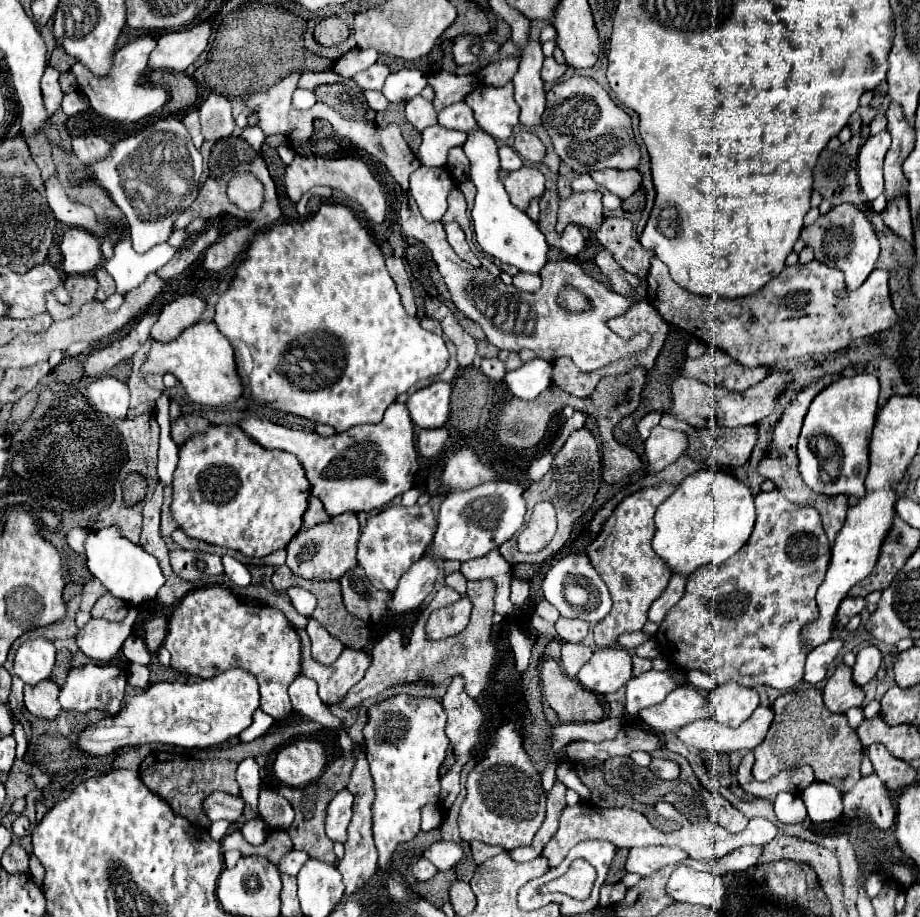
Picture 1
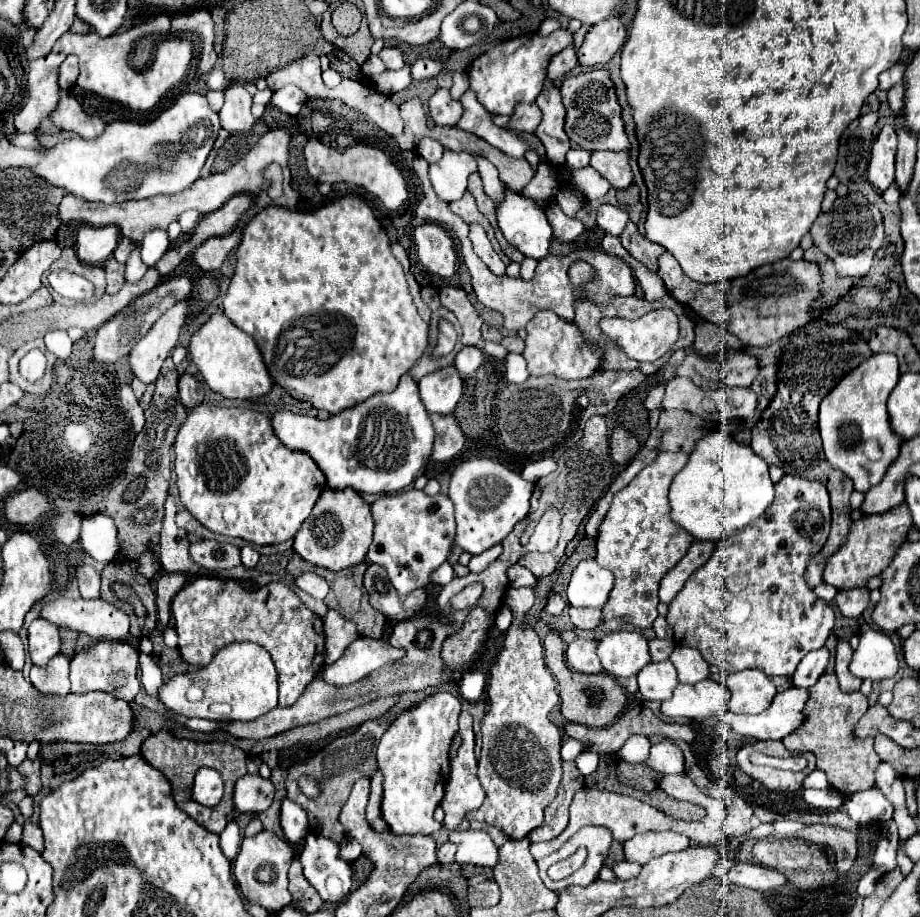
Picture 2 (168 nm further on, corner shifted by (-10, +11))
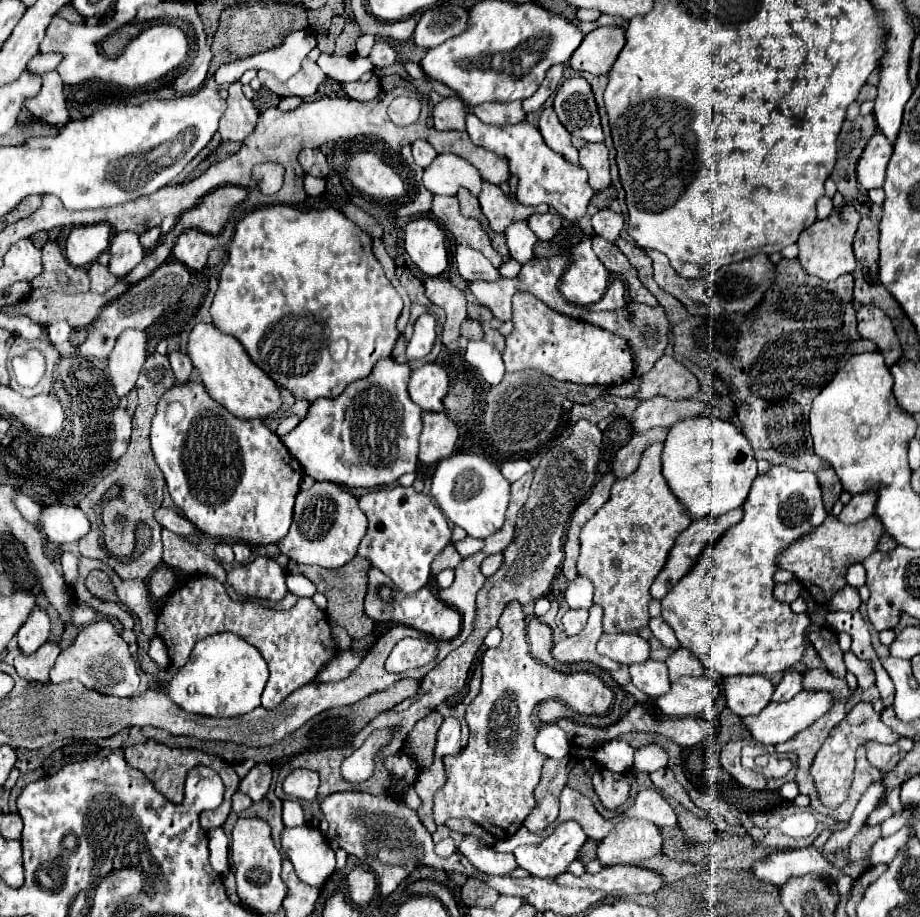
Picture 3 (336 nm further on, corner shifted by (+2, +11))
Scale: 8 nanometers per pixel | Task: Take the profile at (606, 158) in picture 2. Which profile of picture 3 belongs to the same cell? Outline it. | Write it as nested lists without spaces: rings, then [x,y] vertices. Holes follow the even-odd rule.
[[[588,143],[580,149],[580,163],[588,169],[590,187],[594,191],[606,189],[610,185],[608,173],[608,149],[604,143]]]

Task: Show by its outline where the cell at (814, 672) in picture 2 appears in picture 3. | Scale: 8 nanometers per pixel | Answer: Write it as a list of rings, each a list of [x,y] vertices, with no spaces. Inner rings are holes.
[[[786,673],[784,679],[780,681],[780,685],[776,687],[774,695],[772,695],[772,703],[776,703],[776,701],[790,701],[800,691],[802,691],[802,675],[800,673]]]

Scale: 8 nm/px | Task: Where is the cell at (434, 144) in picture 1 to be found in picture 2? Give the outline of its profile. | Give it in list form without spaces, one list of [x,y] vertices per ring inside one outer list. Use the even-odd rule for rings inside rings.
[[[424,137],[420,143],[418,143],[418,153],[428,161],[428,163],[436,163],[442,153],[444,153],[444,145],[436,139],[430,139],[430,137]]]

